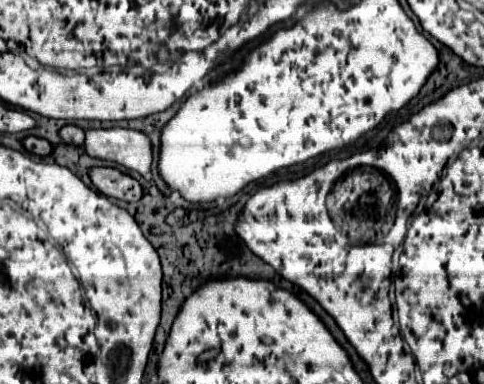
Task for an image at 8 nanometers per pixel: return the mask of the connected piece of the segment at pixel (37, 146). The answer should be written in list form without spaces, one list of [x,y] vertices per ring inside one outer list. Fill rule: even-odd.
[[[26,136],[22,140],[24,148],[30,152],[30,154],[38,154],[38,156],[48,156],[52,152],[52,144],[44,138],[38,138],[38,136]]]

